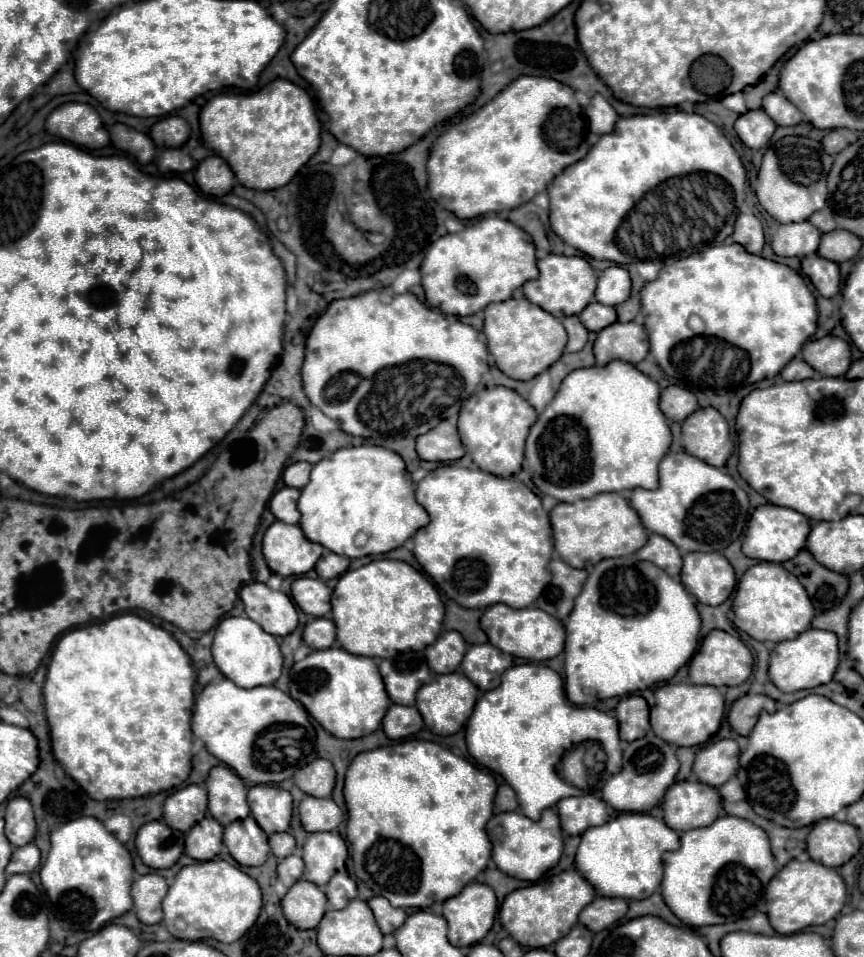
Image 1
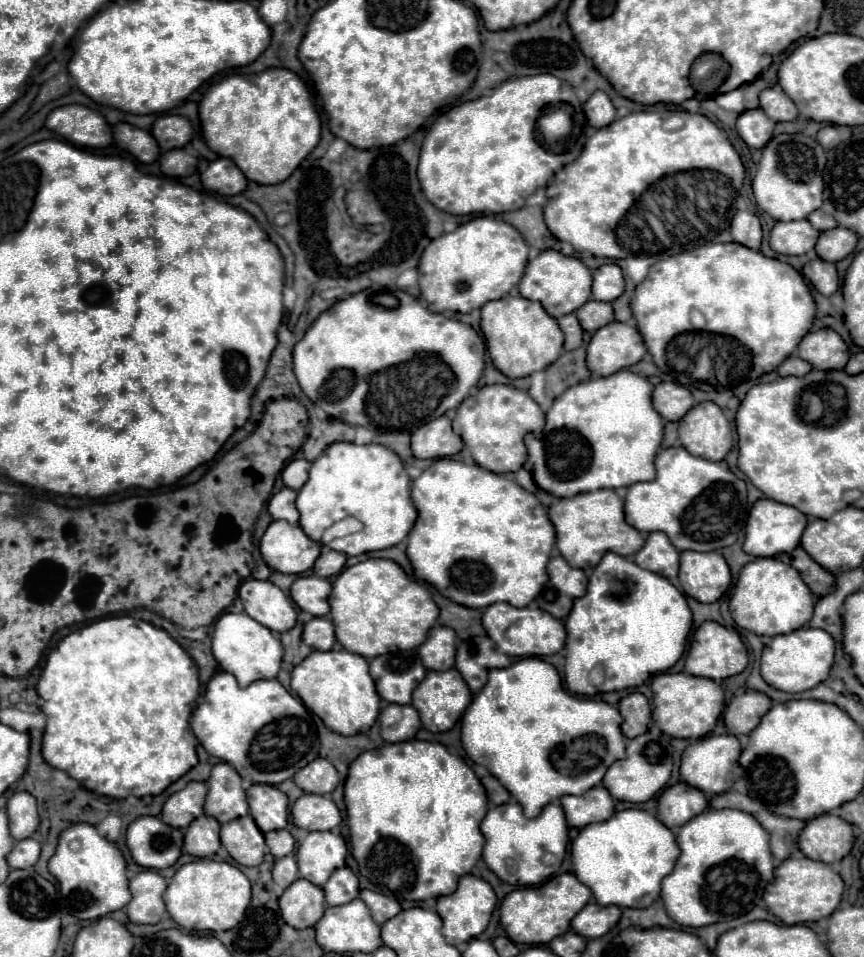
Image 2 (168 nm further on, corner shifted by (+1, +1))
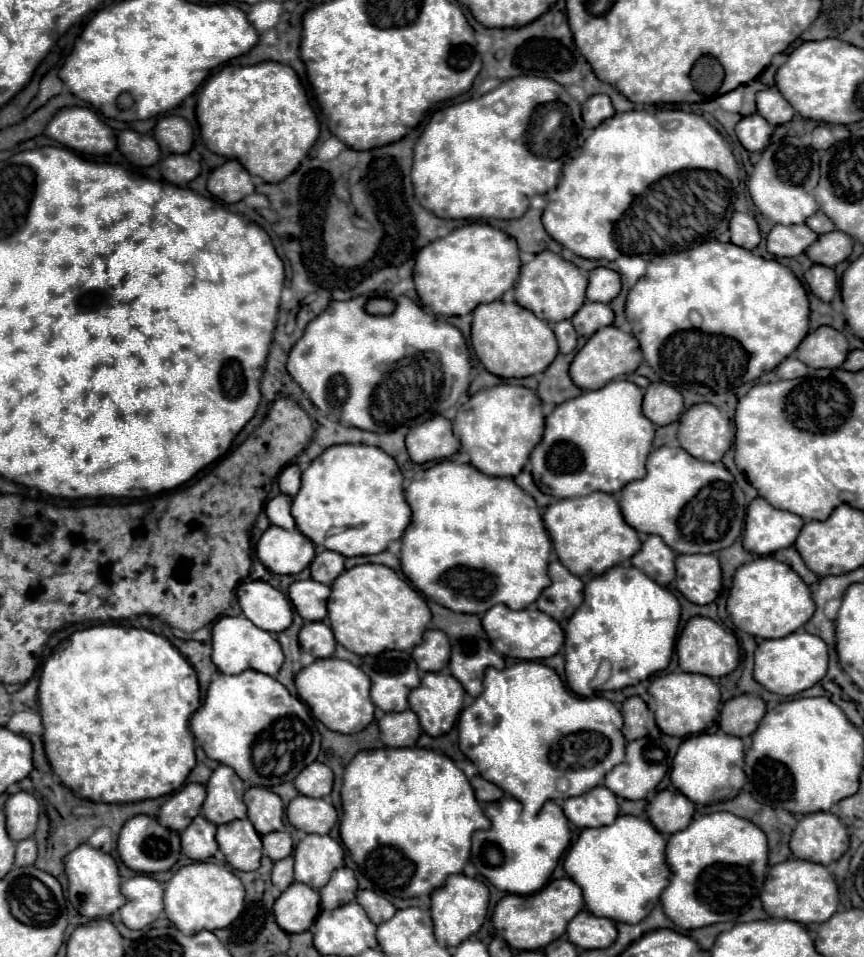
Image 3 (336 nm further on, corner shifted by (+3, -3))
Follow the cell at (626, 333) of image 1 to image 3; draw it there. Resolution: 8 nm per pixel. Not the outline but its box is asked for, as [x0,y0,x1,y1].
[569,326,641,390]

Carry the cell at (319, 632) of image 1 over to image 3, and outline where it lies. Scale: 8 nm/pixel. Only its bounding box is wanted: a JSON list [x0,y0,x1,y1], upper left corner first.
[299,622,335,658]

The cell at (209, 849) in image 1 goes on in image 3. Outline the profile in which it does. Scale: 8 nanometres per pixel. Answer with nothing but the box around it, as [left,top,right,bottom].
[181,814,217,860]

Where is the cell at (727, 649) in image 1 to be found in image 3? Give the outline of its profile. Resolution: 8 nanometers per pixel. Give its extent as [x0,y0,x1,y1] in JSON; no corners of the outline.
[677,616,739,678]

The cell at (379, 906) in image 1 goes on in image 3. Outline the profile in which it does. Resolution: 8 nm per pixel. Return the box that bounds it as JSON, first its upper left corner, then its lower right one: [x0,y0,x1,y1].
[357,890,397,924]

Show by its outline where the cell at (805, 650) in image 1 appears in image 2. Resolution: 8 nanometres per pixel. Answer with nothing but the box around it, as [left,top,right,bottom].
[761,628,835,694]

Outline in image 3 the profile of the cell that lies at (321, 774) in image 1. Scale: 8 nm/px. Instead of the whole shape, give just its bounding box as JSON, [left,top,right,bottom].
[295,762,333,798]

